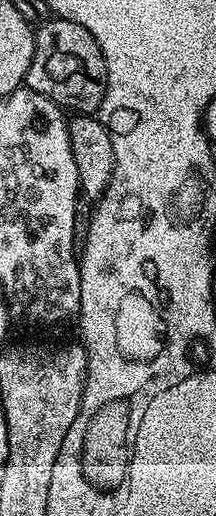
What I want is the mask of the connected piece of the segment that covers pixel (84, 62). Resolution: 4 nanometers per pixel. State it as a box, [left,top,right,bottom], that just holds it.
[25,16,107,114]

